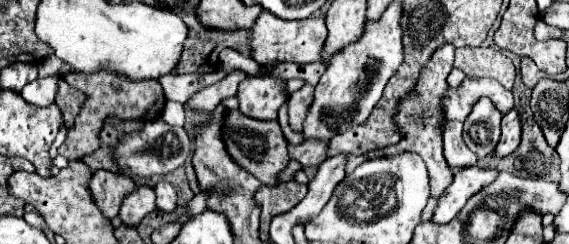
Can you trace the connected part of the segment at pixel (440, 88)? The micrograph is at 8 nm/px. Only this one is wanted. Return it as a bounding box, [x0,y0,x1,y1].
[346,44,454,222]

